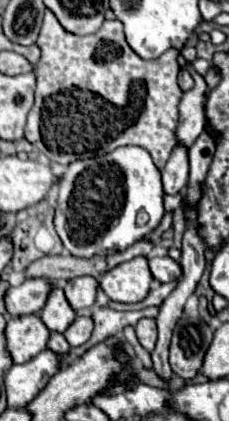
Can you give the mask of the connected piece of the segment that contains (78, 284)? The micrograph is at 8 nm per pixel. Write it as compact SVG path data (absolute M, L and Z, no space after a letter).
M75 277L65 283L65 297L73 311L89 309L97 299L97 281L93 277Z

